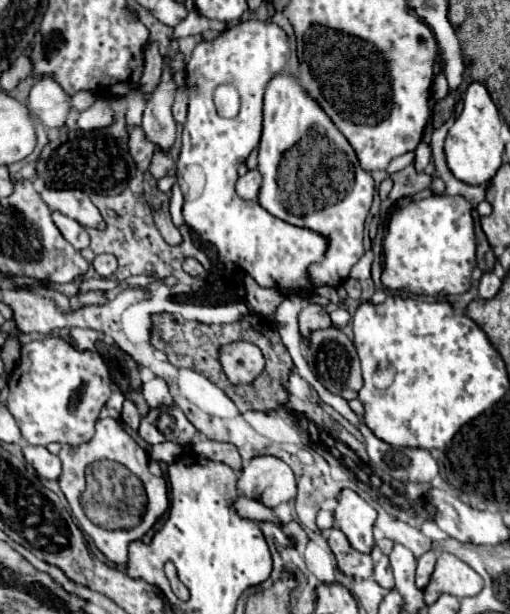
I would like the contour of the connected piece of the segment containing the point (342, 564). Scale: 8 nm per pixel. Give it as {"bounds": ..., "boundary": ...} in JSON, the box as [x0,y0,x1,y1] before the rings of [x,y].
{"bounds":[329,527,373,579],"boundary":[[[333,527],[331,535],[329,535],[329,547],[337,559],[337,567],[343,575],[347,577],[361,577],[361,579],[369,579],[373,575],[373,561],[371,555],[363,555],[359,551],[355,551],[347,537]]]}

